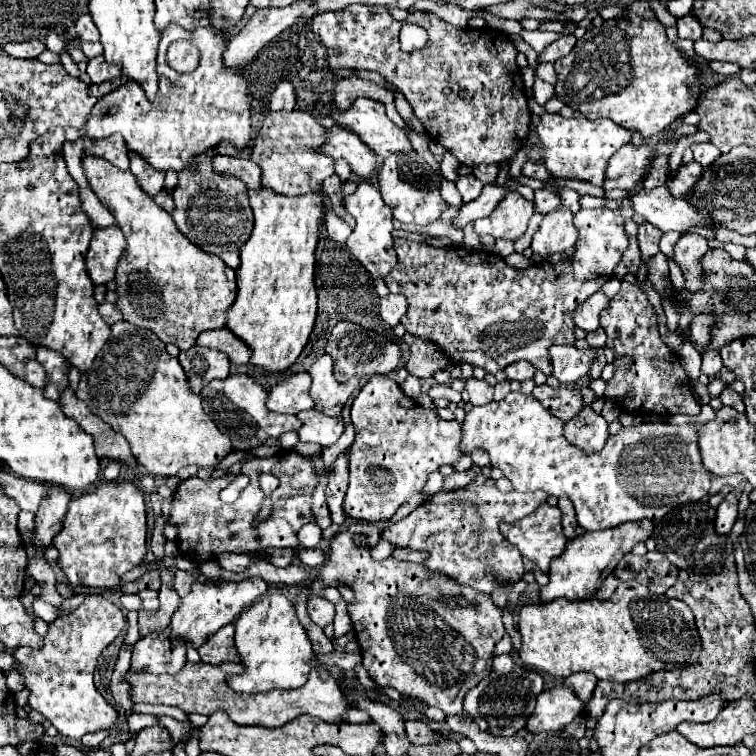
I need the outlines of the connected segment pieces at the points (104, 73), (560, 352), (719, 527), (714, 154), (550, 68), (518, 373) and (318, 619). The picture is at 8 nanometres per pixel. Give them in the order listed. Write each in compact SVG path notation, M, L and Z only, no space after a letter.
M102 54L96 56L96 58L92 58L88 62L88 68L86 68L88 76L92 78L92 84L102 84L102 82L110 80L110 72L108 70L110 70L110 64L104 60Z
M552 346L550 358L554 366L554 376L562 384L570 384L588 374L592 362L596 360L596 352L592 348L578 350L576 346Z
M730 492L724 502L718 506L718 512L716 512L716 534L720 536L726 536L730 534L734 522L738 518L738 496L736 492Z
M706 142L706 144L692 144L692 152L694 152L694 160L700 162L702 166L710 166L720 156L716 146L712 146L710 142Z
M546 62L546 64L538 64L538 76L544 80L544 82L550 82L550 84L556 84L556 72L554 72L554 64Z
M518 360L518 362L510 364L504 372L508 374L508 380L518 380L518 382L522 382L522 380L534 378L536 368L534 368L530 362L526 362L526 360Z
M310 596L308 598L308 614L310 614L314 624L324 628L324 626L332 624L332 620L334 620L334 604L326 598Z

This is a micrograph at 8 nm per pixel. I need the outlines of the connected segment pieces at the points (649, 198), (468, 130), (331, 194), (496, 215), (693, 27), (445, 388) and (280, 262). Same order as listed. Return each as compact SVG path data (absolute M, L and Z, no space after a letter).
M666 186L652 190L642 188L638 194L630 196L630 204L636 214L646 222L656 226L662 232L686 232L690 226L712 224L708 218L702 218L688 202L674 198Z
M354 4L344 10L314 16L310 22L312 30L320 36L328 50L330 68L362 68L384 76L386 82L394 84L406 96L416 120L422 122L430 140L442 144L458 158L460 164L474 168L478 164L502 164L506 159L511 159L525 144L525 136L529 135L531 125L528 100L522 94L522 74L516 64L518 50L512 40L504 40L508 36L492 28L456 28L434 14L420 12L416 18L418 20L410 20L408 24L424 26L430 38L422 50L414 52L404 52L400 48L398 34L404 22L394 20L384 6Z
M334 174L334 176L330 176L330 178L326 178L326 180L322 182L322 190L324 190L326 196L330 198L332 210L352 228L352 226L354 226L354 218L346 212L346 208L344 208L344 204L342 204L342 180Z
M506 192L506 196L498 202L488 218L474 222L474 230L478 236L490 234L494 238L518 240L526 232L532 214L534 208L522 194Z
M686 14L682 18L678 18L678 36L680 38L688 38L688 40L700 40L702 38L702 26L696 20L696 16Z
M436 384L436 386L432 386L432 388L430 388L430 392L428 392L428 394L430 394L430 398L432 398L432 400L436 400L436 398L444 396L444 398L446 398L446 400L450 400L450 402L456 402L456 404L460 402L460 394L458 394L458 392L454 392L448 384Z
M262 186L258 190L248 190L250 206L254 212L254 230L248 242L240 248L240 268L238 274L238 292L234 304L228 308L226 326L240 336L254 352L250 364L262 366L266 370L286 370L304 350L314 318L316 318L316 286L314 286L314 252L320 240L320 226L328 204L324 194L302 194L302 196L284 196Z

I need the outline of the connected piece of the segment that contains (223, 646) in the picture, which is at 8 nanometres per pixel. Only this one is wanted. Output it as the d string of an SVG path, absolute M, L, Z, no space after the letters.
M228 624L224 626L224 630L210 634L206 642L198 648L198 652L206 664L238 662L238 654L234 648L234 624Z

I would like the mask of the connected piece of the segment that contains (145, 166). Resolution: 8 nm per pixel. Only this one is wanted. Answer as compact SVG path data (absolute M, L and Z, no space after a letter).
M130 152L130 172L138 178L138 184L148 196L156 196L164 188L164 172L152 168L142 156L134 152Z

